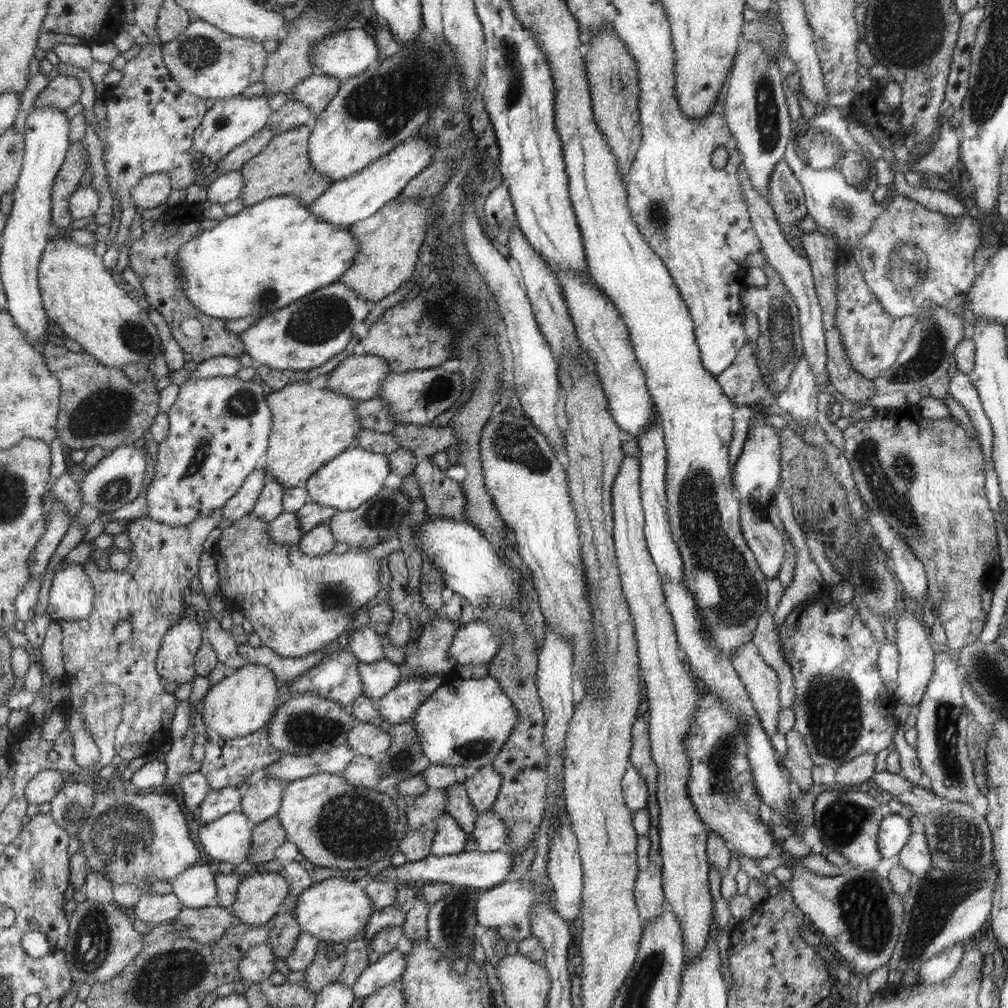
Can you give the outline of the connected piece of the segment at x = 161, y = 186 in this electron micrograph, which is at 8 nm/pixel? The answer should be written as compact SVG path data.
M158 172L145 176L133 188L132 197L140 209L156 208L166 203L172 188L168 172Z

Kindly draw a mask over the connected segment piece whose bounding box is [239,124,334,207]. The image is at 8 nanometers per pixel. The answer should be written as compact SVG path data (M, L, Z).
M306 124L279 135L276 134L260 154L253 156L252 160L243 164L243 167L239 169L243 178L243 187L239 197L246 207L282 195L300 196L301 200L304 200L304 204L309 206L330 188L334 180L317 172L309 156L311 130L311 124Z

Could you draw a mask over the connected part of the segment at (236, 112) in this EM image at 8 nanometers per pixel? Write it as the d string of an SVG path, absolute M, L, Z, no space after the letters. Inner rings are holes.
M238 95L215 101L214 105L206 111L205 118L202 119L201 126L197 128L194 136L194 150L207 162L204 171L214 172L220 159L224 159L230 151L240 147L245 140L252 138L266 127L272 111L267 97L264 96L246 98Z

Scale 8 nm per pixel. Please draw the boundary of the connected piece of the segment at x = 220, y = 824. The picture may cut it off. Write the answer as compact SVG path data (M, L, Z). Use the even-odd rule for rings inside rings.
M229 812L214 820L202 824L198 828L198 842L202 845L202 852L214 866L220 862L229 862L240 869L247 867L247 860L252 850L253 826L255 824L242 812Z

